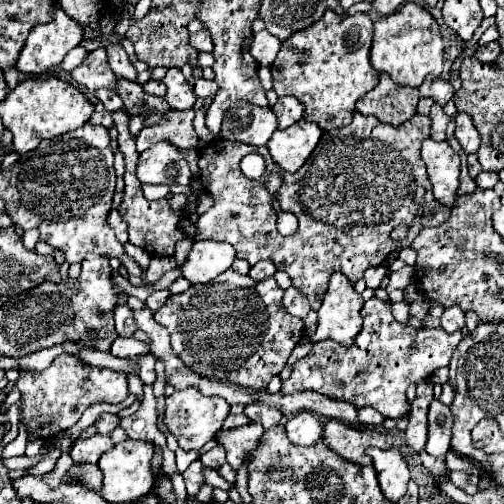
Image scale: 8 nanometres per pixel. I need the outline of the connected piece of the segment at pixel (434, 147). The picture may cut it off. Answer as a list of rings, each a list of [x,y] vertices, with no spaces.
[[[431,138],[423,140],[421,158],[427,166],[429,180],[433,184],[433,194],[441,204],[453,206],[459,188],[459,172],[461,172],[461,158],[449,142],[435,142]]]

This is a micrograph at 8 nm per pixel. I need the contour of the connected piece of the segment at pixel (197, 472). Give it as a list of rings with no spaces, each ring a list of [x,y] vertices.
[[[195,460],[193,464],[189,464],[189,468],[183,472],[183,478],[185,478],[185,484],[187,484],[187,494],[195,496],[199,492],[199,486],[205,482],[201,460]]]

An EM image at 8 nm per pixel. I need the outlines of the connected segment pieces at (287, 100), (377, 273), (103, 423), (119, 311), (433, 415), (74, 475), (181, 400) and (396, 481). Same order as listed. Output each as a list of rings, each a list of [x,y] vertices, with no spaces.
[[[293,96],[279,98],[277,104],[271,106],[271,110],[277,116],[279,128],[287,128],[287,126],[291,126],[291,124],[295,124],[295,122],[299,122],[303,118],[303,106]]]
[[[375,266],[375,268],[367,268],[365,270],[365,282],[367,282],[367,288],[371,290],[377,290],[381,286],[381,280],[387,276],[387,266]]]
[[[101,414],[95,420],[93,426],[97,428],[97,434],[109,434],[117,424],[119,424],[119,416],[117,414]]]
[[[117,306],[115,308],[115,328],[117,328],[119,336],[131,336],[137,330],[129,306]]]
[[[433,400],[429,406],[429,440],[425,452],[431,456],[445,456],[451,442],[453,414],[441,400]]]
[[[77,462],[71,466],[71,470],[67,472],[69,474],[69,482],[71,484],[81,484],[83,488],[87,490],[95,490],[99,492],[99,486],[101,486],[101,470],[97,464],[89,464],[89,462]]]
[[[197,388],[173,392],[171,396],[167,396],[165,402],[165,426],[177,438],[183,450],[199,450],[201,446],[205,446],[209,440],[215,438],[215,434],[223,426],[223,420],[229,416],[229,404],[225,402],[225,398],[203,396]]]
[[[367,448],[367,454],[371,456],[377,470],[377,480],[383,496],[391,502],[397,502],[407,492],[409,482],[409,468],[405,458],[397,450],[379,448]]]

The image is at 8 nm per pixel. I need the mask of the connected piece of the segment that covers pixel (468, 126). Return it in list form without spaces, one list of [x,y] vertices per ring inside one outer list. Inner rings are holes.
[[[459,112],[459,114],[455,116],[455,124],[457,124],[457,128],[455,128],[455,138],[459,140],[461,148],[463,148],[467,154],[469,154],[469,152],[477,152],[477,148],[479,148],[479,144],[481,144],[481,138],[479,138],[479,132],[475,130],[475,126],[473,126],[471,116]]]

